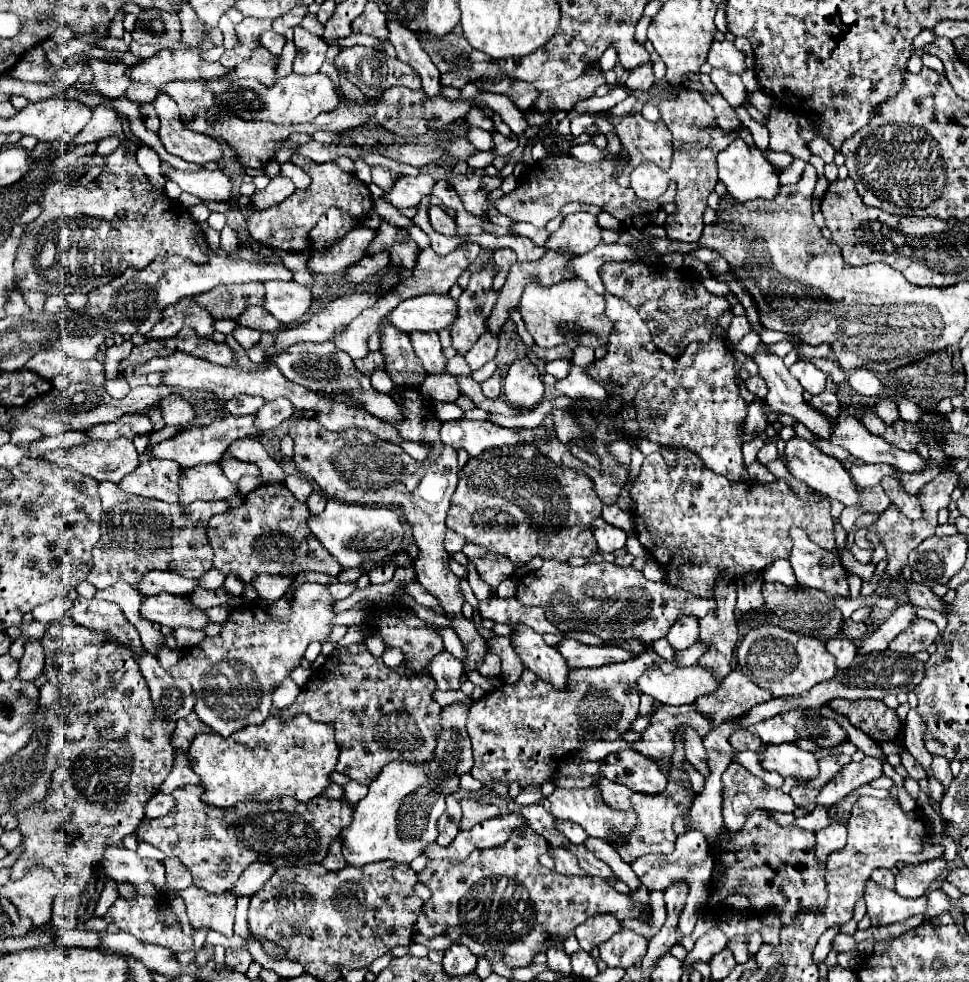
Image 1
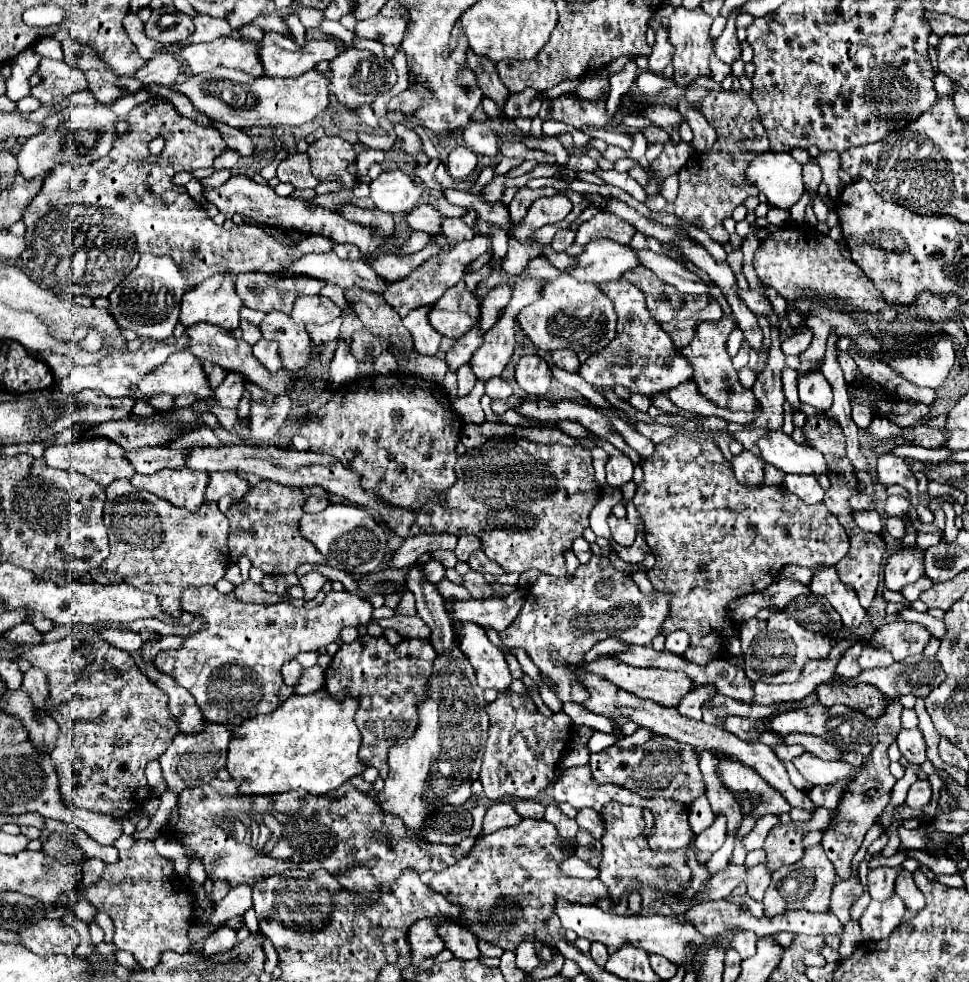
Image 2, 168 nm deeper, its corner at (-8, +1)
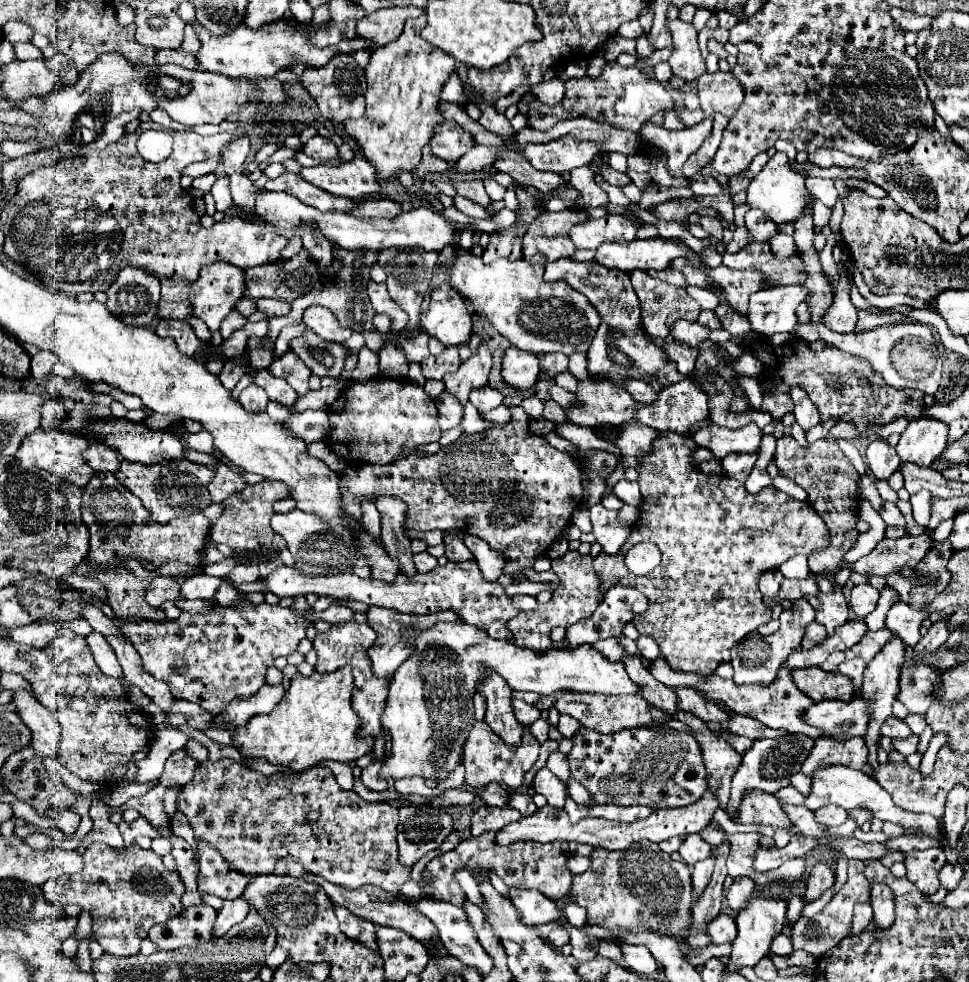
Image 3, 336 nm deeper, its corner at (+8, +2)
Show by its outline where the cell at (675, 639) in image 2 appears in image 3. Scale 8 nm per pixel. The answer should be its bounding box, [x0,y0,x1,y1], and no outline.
[636,636,660,660]

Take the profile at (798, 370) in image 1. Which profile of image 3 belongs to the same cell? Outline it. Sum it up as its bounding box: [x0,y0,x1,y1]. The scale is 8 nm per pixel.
[792,388,820,432]

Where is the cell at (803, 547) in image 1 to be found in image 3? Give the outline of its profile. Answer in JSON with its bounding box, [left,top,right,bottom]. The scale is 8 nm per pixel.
[806,590,849,634]

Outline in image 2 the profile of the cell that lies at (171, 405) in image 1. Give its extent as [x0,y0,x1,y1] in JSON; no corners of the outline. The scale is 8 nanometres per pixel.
[148,394,174,410]

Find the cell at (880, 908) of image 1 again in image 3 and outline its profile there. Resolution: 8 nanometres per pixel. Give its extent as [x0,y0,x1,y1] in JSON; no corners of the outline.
[852,904,872,934]

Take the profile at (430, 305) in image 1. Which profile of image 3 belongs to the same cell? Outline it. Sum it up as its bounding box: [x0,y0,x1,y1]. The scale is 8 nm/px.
[420,282,472,346]

